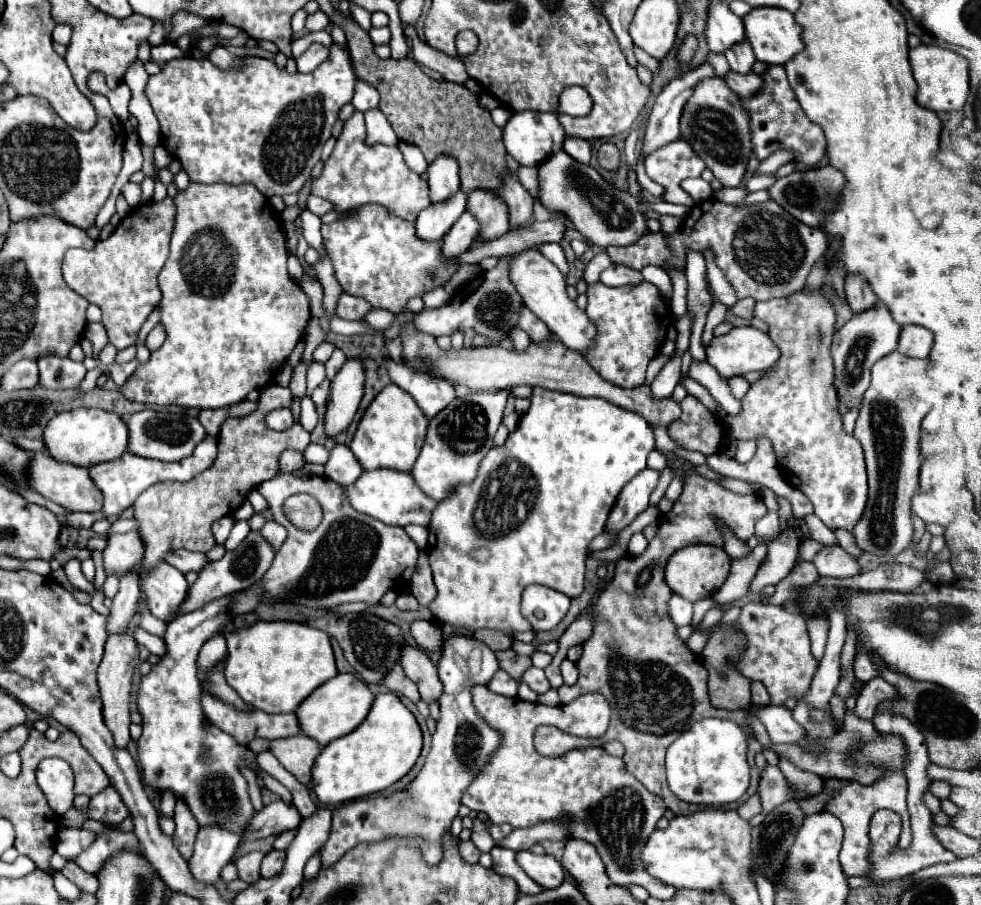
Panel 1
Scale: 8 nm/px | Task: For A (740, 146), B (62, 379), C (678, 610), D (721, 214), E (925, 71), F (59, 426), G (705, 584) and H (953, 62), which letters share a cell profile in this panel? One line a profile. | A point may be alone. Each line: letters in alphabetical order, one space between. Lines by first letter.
A
B
C
D
E H
F
G

